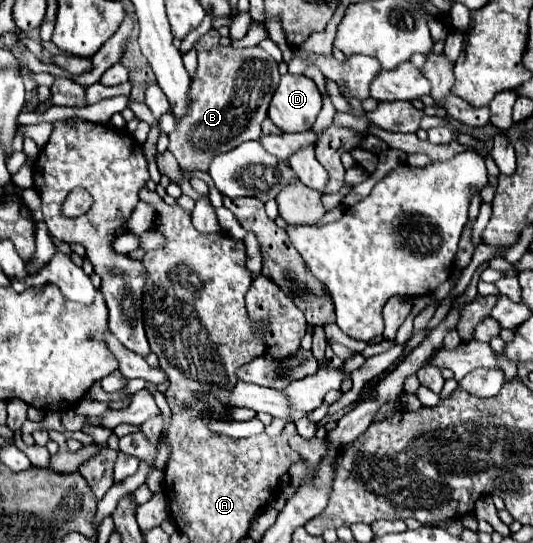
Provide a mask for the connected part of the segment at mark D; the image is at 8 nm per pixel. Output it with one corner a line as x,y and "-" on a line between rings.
284,74
268,108
268,118
282,132
310,130
322,108
322,96
308,76

